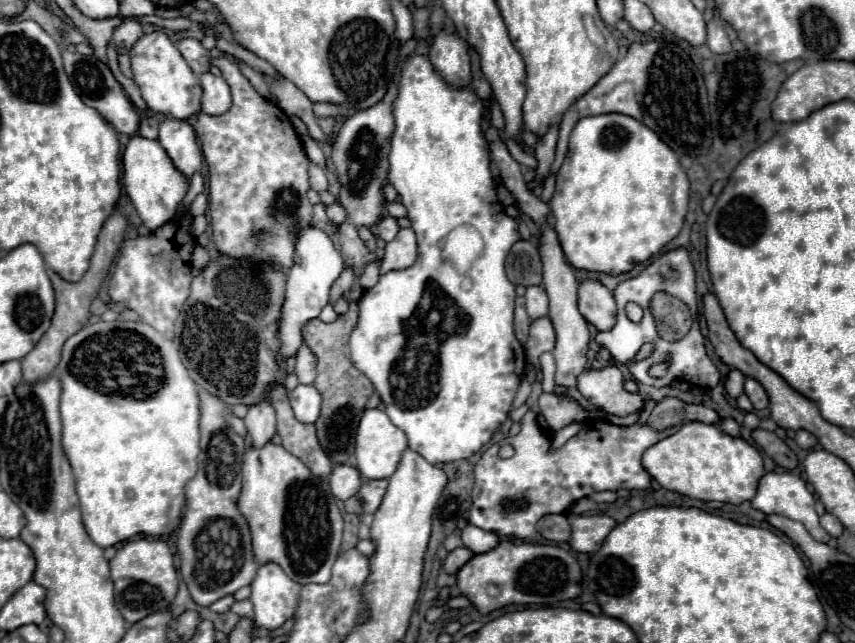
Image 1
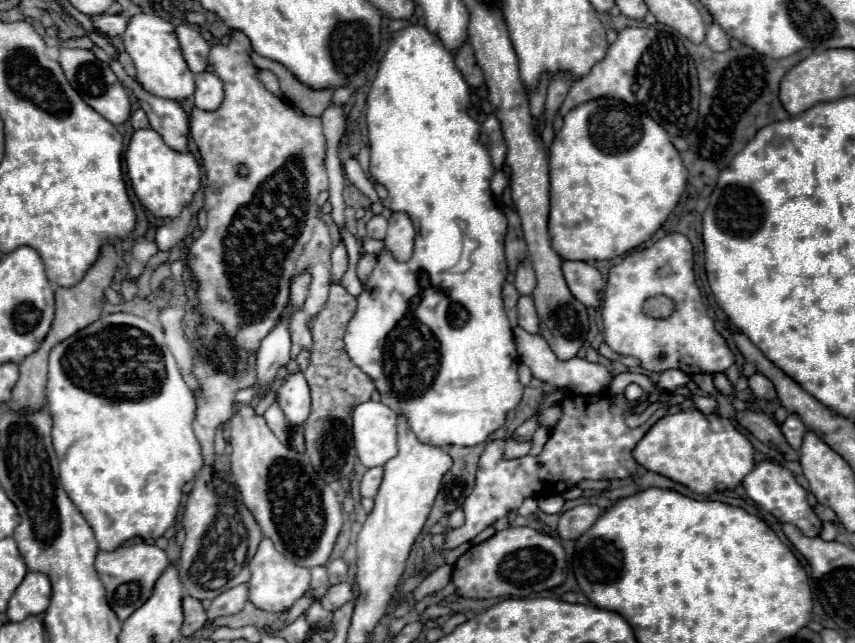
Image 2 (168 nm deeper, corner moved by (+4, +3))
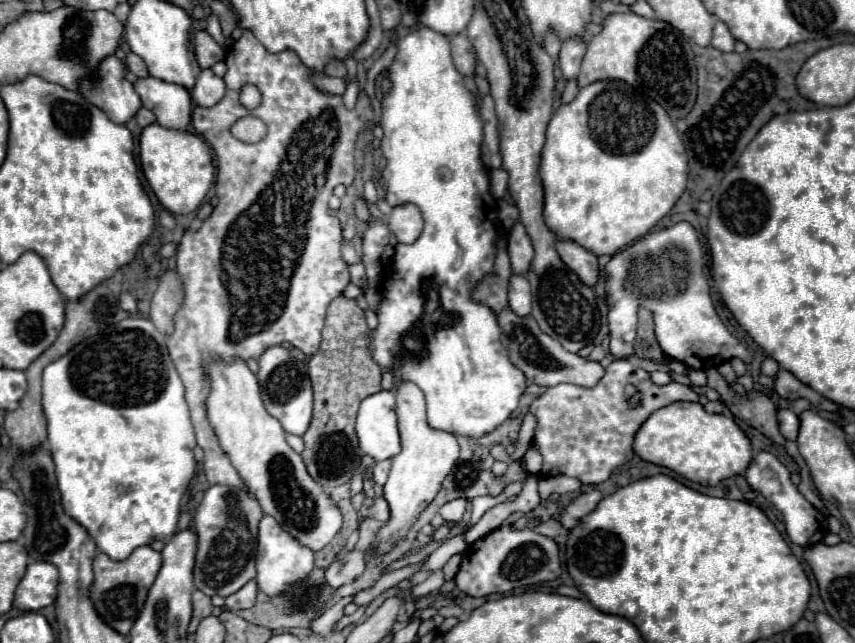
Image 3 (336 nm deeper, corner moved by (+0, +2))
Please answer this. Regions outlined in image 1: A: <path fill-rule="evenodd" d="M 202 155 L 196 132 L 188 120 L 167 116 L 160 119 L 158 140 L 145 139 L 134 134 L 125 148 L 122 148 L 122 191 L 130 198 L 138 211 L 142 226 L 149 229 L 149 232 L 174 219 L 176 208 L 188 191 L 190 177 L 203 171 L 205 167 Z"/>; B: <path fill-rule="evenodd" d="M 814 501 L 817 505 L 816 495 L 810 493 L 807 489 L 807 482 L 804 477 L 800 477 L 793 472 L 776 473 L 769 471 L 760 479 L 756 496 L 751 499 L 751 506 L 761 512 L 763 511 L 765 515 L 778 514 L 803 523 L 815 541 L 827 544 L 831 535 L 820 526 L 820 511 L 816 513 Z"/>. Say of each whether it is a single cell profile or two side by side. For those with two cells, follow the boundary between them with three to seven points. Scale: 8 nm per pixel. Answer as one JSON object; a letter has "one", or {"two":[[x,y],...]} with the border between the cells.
{"A":{"two":[[158,140],[173,166],[188,180]]},"B":"one"}

